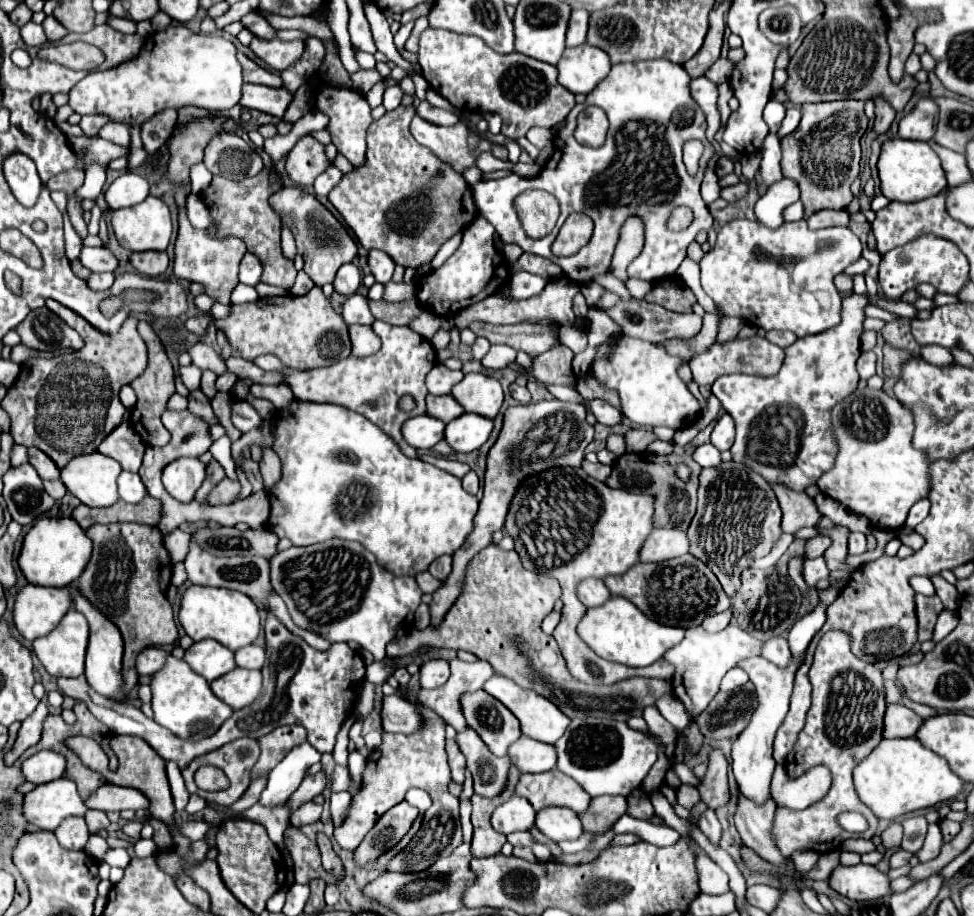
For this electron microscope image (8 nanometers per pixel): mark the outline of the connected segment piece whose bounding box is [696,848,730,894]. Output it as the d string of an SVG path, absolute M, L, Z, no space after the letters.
M698 848L698 860L696 860L696 866L698 866L698 876L700 876L700 888L702 892L706 894L726 894L730 888L728 888L728 876L704 854L704 850Z

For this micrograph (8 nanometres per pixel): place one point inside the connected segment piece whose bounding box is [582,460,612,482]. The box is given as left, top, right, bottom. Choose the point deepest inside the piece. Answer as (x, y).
(601, 471)

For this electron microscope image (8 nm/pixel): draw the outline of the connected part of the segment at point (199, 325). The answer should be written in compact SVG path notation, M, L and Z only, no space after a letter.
M198 316L198 318L188 318L181 327L192 334L204 334L206 326L208 326L208 316Z

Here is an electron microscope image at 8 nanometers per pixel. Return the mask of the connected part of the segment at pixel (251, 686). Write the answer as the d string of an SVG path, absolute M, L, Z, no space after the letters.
M234 668L230 674L220 676L212 684L212 692L232 706L234 710L242 710L250 706L262 690L262 672L260 670L244 670Z

